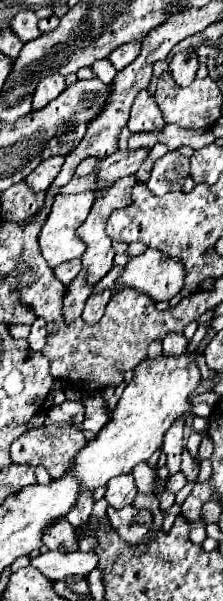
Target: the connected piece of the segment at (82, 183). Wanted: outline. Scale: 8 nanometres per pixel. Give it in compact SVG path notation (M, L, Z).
M95 172L89 174L89 178L77 178L73 176L73 180L65 186L59 188L57 194L69 194L69 192L85 192L85 190L93 190L95 188Z

